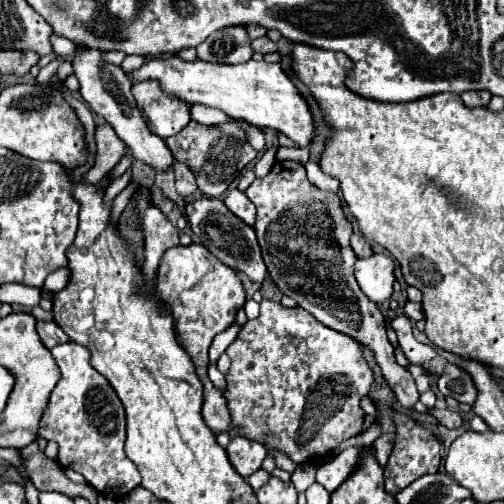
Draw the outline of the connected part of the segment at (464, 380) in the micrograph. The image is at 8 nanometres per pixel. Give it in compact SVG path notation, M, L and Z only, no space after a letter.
M447 364L445 372L439 376L437 384L439 384L439 392L443 396L455 398L457 402L471 406L477 398L477 390L473 386L471 376L467 372L463 372L461 368L457 368L455 364Z

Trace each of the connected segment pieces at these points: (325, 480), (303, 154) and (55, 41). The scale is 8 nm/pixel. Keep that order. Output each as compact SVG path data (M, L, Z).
M347 448L317 470L317 482L333 492L357 466L361 448Z
M310 144L305 148L283 148L283 146L279 146L277 148L277 160L297 160L297 162L301 162L301 164L307 164L307 160L309 160L309 150Z
M53 34L51 44L53 44L53 48L55 48L55 54L59 54L59 56L73 58L73 56L77 54L77 46L75 46L73 42L69 42L69 40L65 40L65 38L61 38L61 36L57 36L57 34Z

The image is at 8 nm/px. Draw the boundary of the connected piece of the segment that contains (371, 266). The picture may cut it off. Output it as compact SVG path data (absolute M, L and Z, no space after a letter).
M373 254L369 258L361 258L355 264L355 278L361 290L375 304L389 302L393 296L395 284L395 262L387 254Z

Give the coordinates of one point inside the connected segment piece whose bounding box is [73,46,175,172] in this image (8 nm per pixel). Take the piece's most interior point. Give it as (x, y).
(106, 88)

